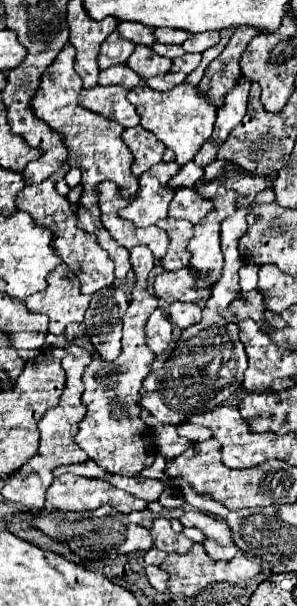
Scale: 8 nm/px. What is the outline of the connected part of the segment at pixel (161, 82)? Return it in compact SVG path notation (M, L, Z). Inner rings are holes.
M167 72L163 76L155 76L155 78L149 78L145 80L147 86L151 86L153 90L159 90L159 92L165 92L165 90L171 90L173 86L177 84L183 84L185 80L185 74L173 74L173 72Z

